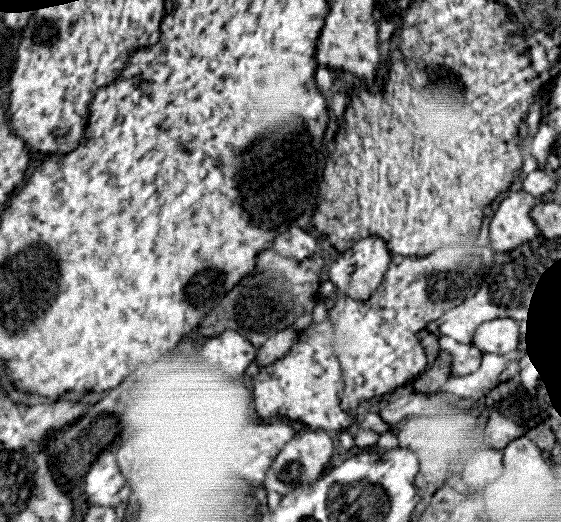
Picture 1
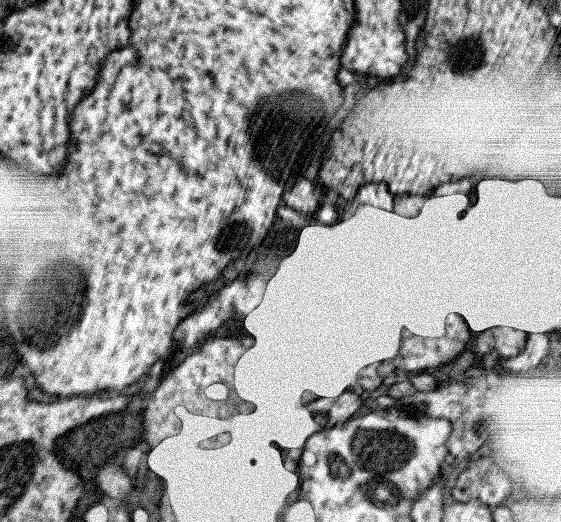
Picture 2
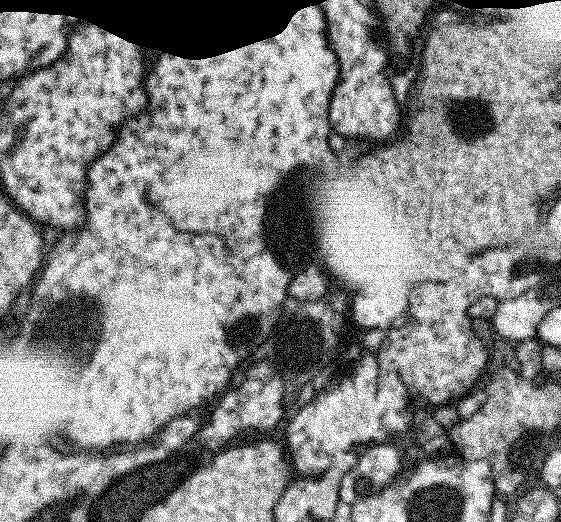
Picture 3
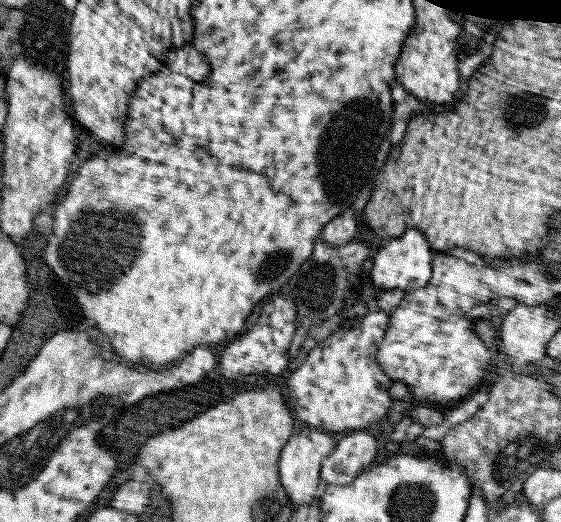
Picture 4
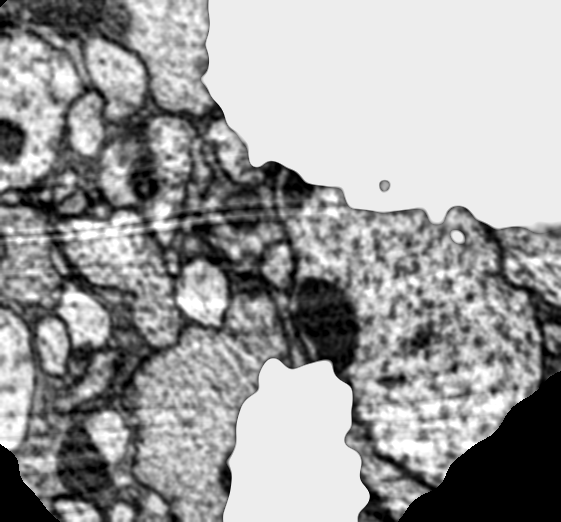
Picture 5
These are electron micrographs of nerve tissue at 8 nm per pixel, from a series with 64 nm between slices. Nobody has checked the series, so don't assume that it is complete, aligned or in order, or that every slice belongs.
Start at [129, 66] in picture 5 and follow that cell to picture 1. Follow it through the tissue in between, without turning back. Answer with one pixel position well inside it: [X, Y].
[248, 456]

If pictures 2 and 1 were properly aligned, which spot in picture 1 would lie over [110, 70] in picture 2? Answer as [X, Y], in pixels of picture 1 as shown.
[136, 65]

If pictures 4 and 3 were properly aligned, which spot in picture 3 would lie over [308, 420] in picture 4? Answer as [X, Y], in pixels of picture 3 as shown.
[304, 473]

